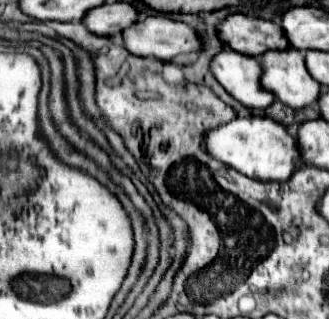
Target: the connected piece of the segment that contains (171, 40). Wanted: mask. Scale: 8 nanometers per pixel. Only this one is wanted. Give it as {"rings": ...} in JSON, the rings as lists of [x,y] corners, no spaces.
{"rings":[[[149,16],[137,20],[121,34],[123,48],[135,56],[155,56],[163,62],[179,60],[179,56],[195,56],[199,38],[193,28],[167,16]]]}

